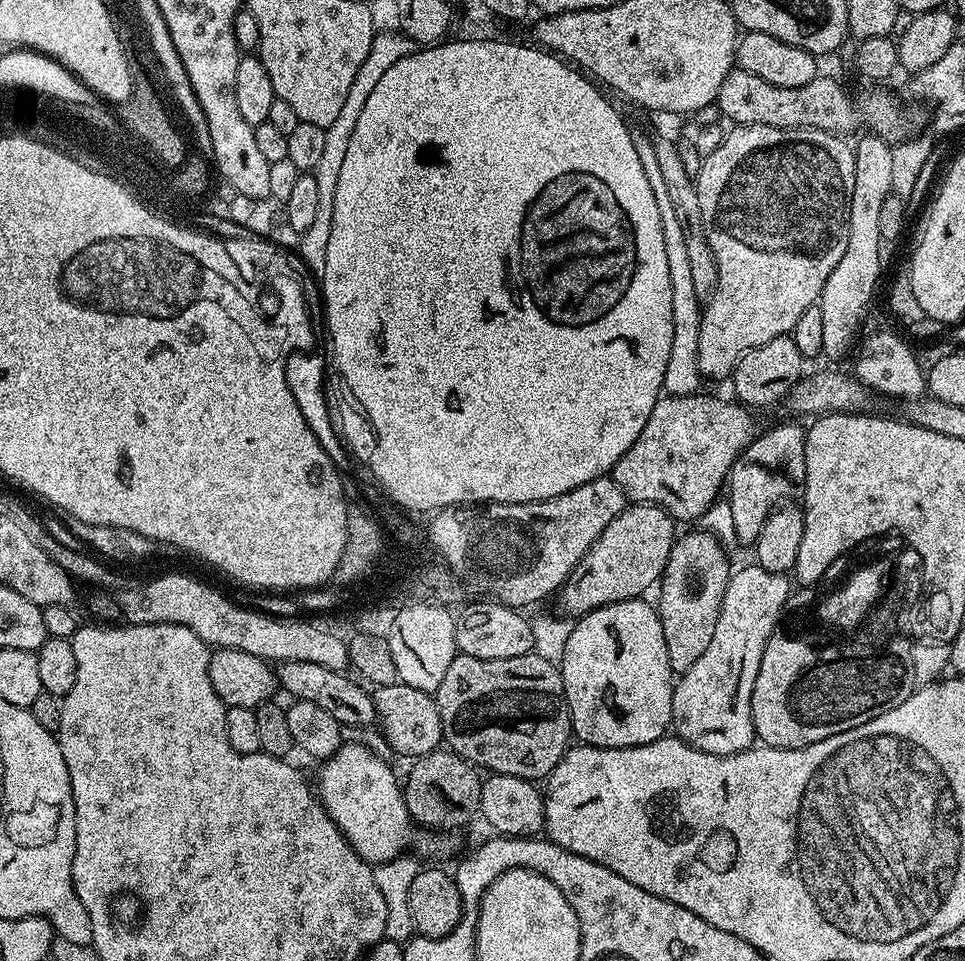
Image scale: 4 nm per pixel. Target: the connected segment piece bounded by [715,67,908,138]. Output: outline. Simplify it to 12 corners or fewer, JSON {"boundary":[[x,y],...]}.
{"boundary":[[733,67],[715,107],[733,125],[883,138],[908,120],[888,96],[872,108],[836,80],[773,86]]}

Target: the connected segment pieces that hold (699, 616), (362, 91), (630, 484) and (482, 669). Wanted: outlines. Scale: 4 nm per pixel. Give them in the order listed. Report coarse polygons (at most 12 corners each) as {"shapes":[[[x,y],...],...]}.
{"shapes":[[[709,532],[677,535],[658,581],[676,674],[710,646],[730,575]],[[399,30],[377,31],[338,118],[324,129],[318,210],[299,233],[309,273],[326,270],[334,186],[354,125],[386,70],[417,51]],[[661,395],[610,478],[699,521],[754,438],[753,413]],[[458,654],[443,743],[540,782],[573,743],[562,674]]]}

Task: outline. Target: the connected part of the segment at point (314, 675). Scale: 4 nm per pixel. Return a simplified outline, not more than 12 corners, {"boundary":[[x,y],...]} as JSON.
{"boundary":[[312,662],[275,669],[292,700],[314,702],[345,729],[377,723],[372,692]]}

